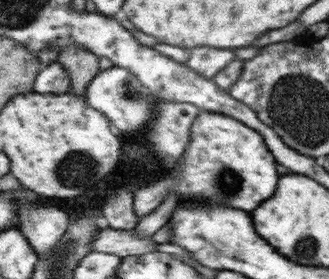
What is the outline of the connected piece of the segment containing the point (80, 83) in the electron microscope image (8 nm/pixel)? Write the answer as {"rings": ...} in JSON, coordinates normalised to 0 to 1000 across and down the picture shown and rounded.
{"rings":[[[210,168],[179,186],[173,219],[210,258],[216,323],[234,344],[258,344],[271,301],[304,265],[301,204],[249,168]]]}

